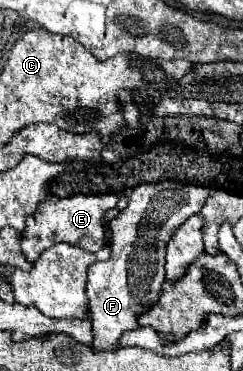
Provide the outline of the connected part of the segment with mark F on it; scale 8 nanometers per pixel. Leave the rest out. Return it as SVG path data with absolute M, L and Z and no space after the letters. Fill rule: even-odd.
M162 182L162 184L140 184L132 190L128 206L110 222L112 230L112 256L106 262L96 262L88 268L88 304L94 328L94 352L96 350L118 350L118 338L124 330L138 328L136 316L146 312L160 294L164 282L164 248L178 226L200 212L208 188L194 184ZM160 242L162 246L156 246Z

